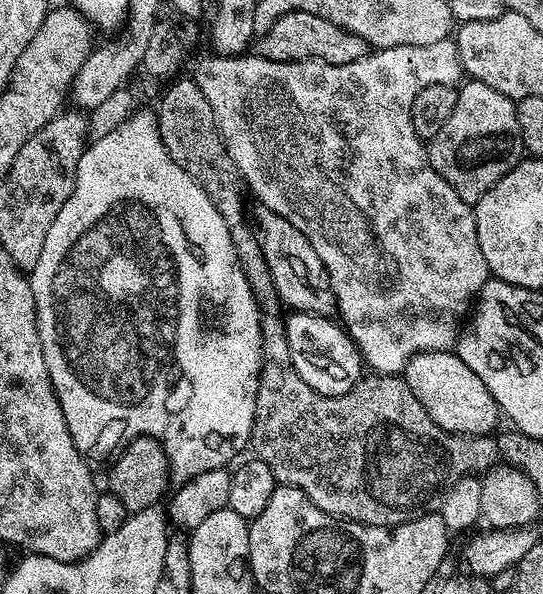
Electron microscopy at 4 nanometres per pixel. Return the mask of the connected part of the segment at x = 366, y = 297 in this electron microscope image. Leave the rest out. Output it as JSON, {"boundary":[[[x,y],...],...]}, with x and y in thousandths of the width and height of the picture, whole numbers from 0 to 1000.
{"boundary":[[[832,64],[797,71],[794,77],[726,77],[685,84],[659,104],[637,104],[630,111],[597,108],[591,101],[505,104],[470,91],[440,94],[383,91],[357,123],[361,143],[372,152],[372,158],[379,158],[387,185],[394,185],[394,205],[401,212],[409,239],[424,266],[431,266],[462,328],[466,323],[477,342],[505,354],[505,360],[519,360],[527,374],[549,380],[549,387],[556,387],[556,394],[571,401],[571,414],[586,421],[586,434],[593,434],[593,448],[600,448],[600,461],[615,488],[624,544],[641,567],[656,577],[665,608],[676,618],[680,613],[685,618],[680,621],[702,633],[742,628],[753,603],[773,593],[821,593],[838,588],[840,567],[851,557],[851,540],[864,530],[888,481],[902,470],[895,434],[888,434],[888,414],[880,414],[877,359],[871,345],[843,333],[836,313],[829,313],[829,306],[821,306],[821,300],[814,300],[807,286],[799,286],[783,237],[775,236],[762,219],[762,205],[755,205],[755,185],[762,185],[762,165],[770,165],[770,152],[785,152],[785,145],[796,143],[838,146],[849,140],[853,128],[855,113],[847,108],[840,71]]]}

